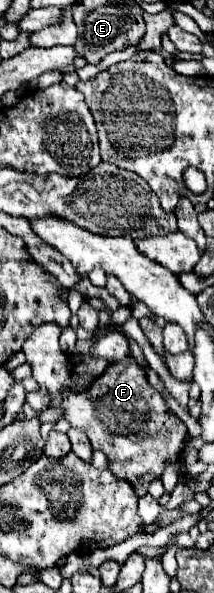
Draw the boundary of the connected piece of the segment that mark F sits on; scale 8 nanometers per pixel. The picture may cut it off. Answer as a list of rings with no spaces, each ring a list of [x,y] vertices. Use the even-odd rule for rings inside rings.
[[[71,355],[59,359],[47,367],[47,389],[53,395],[53,407],[65,409],[65,419],[71,427],[83,429],[93,445],[105,453],[109,461],[109,471],[121,481],[131,481],[137,497],[147,495],[151,481],[161,479],[165,463],[179,461],[185,449],[187,427],[183,421],[167,409],[159,391],[155,391],[143,373],[143,369],[133,359],[123,359],[113,363],[85,393],[63,393],[61,385],[69,381],[73,373]]]

